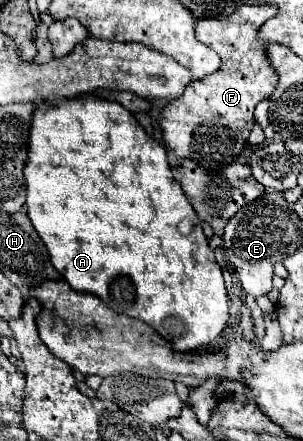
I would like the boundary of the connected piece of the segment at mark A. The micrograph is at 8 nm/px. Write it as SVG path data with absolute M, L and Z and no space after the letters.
M52 97L46 103L38 103L36 113L32 117L32 129L30 129L30 147L28 147L28 163L24 167L26 187L28 187L28 217L44 241L50 261L56 267L56 271L72 285L76 291L86 291L98 295L112 311L124 313L128 317L138 317L144 323L152 325L166 341L172 343L176 351L194 351L202 345L212 343L222 329L226 327L229 319L230 300L226 295L222 269L214 259L214 251L208 245L208 239L202 233L200 219L192 205L188 203L186 195L180 189L180 183L172 177L170 163L166 157L166 149L144 133L144 129L138 125L138 121L132 117L130 111L126 111L122 105L114 101L104 101L98 97L82 97L82 99L62 99Z

